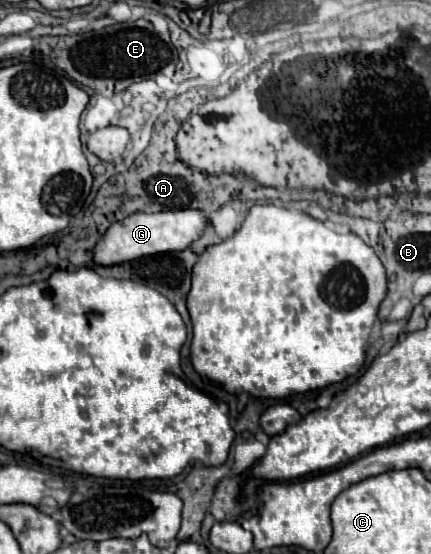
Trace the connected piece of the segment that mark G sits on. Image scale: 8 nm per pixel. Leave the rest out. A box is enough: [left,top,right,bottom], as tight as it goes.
[94,208,210,266]

